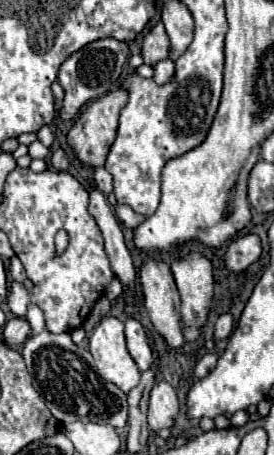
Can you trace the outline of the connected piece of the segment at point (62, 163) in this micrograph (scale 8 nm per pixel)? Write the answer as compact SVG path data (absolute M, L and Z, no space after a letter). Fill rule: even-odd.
M63 149L53 151L53 155L51 155L51 165L53 165L53 169L57 169L57 171L67 171L69 159L67 159L67 155L65 155Z

